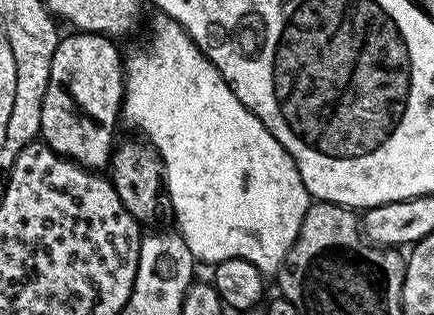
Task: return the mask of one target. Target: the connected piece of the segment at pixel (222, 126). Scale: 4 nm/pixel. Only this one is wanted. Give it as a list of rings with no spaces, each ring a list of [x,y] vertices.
[[[157,16],[153,35],[145,50],[126,57],[124,65],[124,98],[120,117],[142,130],[144,137],[157,149],[165,165],[165,188],[173,204],[176,229],[191,248],[198,263],[216,264],[223,260],[251,260],[266,276],[276,275],[299,236],[303,216],[311,199],[295,160],[271,136],[271,132],[235,96],[227,80],[211,64],[208,56],[191,40],[175,20]]]

